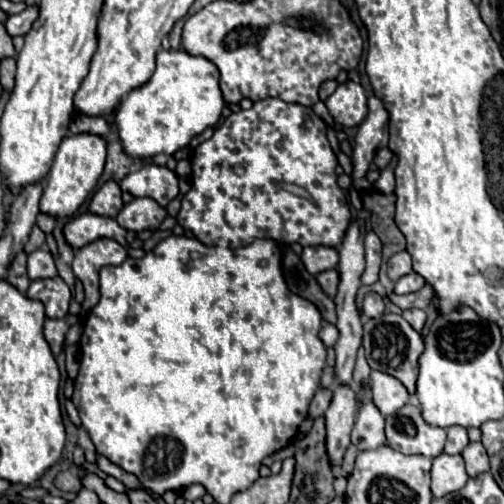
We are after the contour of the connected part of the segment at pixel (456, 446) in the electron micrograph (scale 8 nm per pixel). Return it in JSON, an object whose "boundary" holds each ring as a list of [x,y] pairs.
{"boundary":[[[459,425],[447,427],[445,453],[449,453],[449,455],[457,455],[457,453],[461,453],[461,451],[467,447],[467,443],[469,443],[469,439],[467,439],[467,431],[465,431],[465,427],[459,427]]]}

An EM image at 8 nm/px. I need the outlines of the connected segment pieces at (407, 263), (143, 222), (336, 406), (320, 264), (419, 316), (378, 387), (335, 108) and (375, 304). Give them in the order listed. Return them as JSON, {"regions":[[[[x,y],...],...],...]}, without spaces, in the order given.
{"regions":[[[[407,251],[395,253],[389,261],[387,261],[387,275],[391,281],[397,281],[399,277],[407,275],[411,269],[411,255]]],[[[141,197],[133,199],[119,211],[117,223],[129,231],[143,231],[143,229],[155,231],[165,217],[167,211],[159,203],[155,203],[149,197]]],[[[335,387],[329,409],[325,411],[327,425],[327,455],[331,467],[337,469],[343,461],[345,449],[349,445],[349,435],[357,415],[357,399],[349,387]]],[[[305,247],[301,261],[311,275],[317,275],[327,269],[335,269],[339,263],[339,253],[333,247]]],[[[405,309],[405,311],[403,311],[403,317],[405,317],[405,319],[413,325],[413,329],[419,331],[419,333],[421,333],[425,321],[427,321],[427,313],[425,313],[423,309]]],[[[371,371],[369,379],[371,379],[373,403],[377,403],[383,415],[391,415],[393,411],[399,411],[405,403],[413,401],[405,385],[393,375],[383,373],[383,371]]],[[[347,81],[325,101],[331,117],[343,127],[357,127],[367,115],[367,97],[359,83]]],[[[373,291],[365,293],[365,297],[363,297],[363,315],[377,317],[377,315],[383,313],[383,309],[385,309],[385,303],[383,303],[381,295],[377,295]]]]}

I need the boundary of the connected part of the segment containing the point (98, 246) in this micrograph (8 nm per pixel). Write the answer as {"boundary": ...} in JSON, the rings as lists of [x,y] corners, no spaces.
{"boundary":[[[97,239],[75,251],[73,273],[85,287],[85,313],[89,313],[99,299],[99,269],[105,265],[121,265],[125,259],[127,249],[113,239]]]}

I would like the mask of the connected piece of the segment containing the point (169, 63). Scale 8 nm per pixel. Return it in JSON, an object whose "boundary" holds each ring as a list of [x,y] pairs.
{"boundary":[[[159,51],[155,73],[137,91],[131,91],[119,105],[115,127],[123,151],[133,159],[149,159],[157,153],[175,153],[183,149],[203,129],[213,127],[225,107],[217,67],[207,59],[185,55],[181,51]]]}

